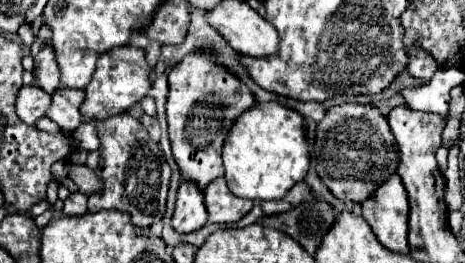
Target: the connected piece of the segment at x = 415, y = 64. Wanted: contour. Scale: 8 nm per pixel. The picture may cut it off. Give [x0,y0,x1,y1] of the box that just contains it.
[408,41,438,81]

